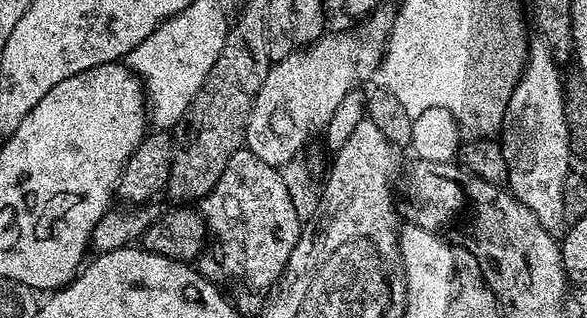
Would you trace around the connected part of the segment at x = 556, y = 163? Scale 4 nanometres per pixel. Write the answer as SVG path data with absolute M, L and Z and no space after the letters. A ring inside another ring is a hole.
M540 38L528 41L525 67L521 70L521 77L513 88L511 98L505 107L505 113L501 119L499 129L499 143L502 148L503 158L506 160L508 191L517 201L537 215L537 221L545 227L549 233L556 233L556 228L562 227L561 220L565 216L563 206L563 186L566 176L570 175L569 140L567 132L566 115L564 114L563 72L560 72L559 61L553 56L553 52Z

